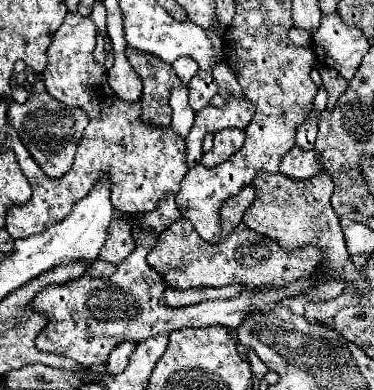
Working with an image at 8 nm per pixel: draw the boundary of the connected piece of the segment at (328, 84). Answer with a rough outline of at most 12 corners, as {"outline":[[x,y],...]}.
{"outline":[[322,66],[320,74],[328,92],[328,106],[332,110],[338,98],[346,92],[348,80],[334,68]]}

